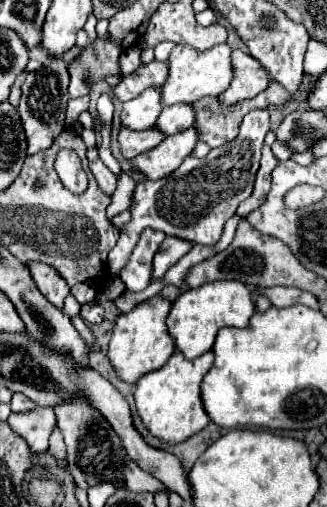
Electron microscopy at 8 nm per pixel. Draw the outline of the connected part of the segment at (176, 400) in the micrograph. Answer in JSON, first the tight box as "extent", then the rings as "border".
{"extent":[134,350,214,442],"border":[[[176,350],[162,368],[144,374],[136,382],[136,392],[134,392],[136,408],[146,428],[154,436],[158,436],[164,442],[182,442],[184,438],[190,438],[192,434],[196,434],[196,430],[202,430],[210,422],[202,406],[200,382],[204,374],[212,368],[212,362],[214,362],[212,350],[194,360],[184,358],[184,354]]]}

